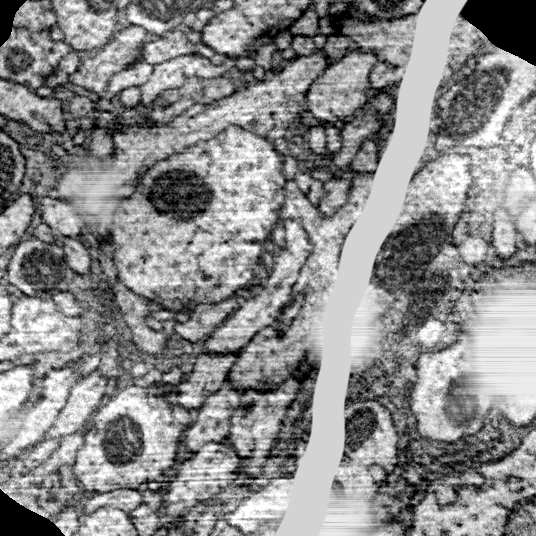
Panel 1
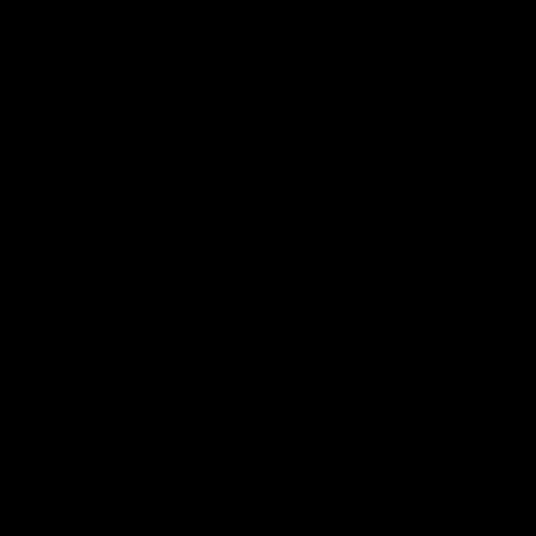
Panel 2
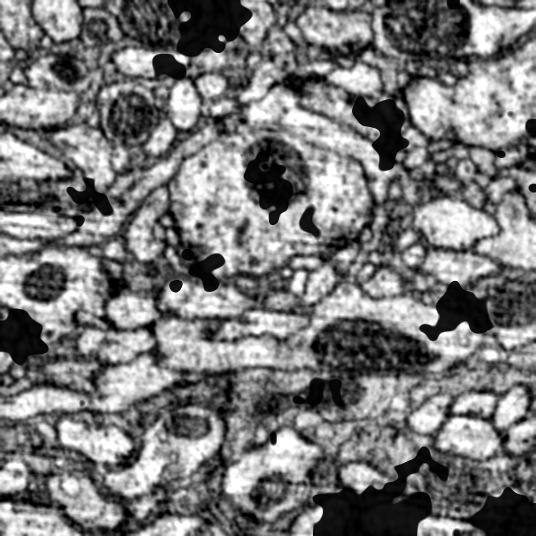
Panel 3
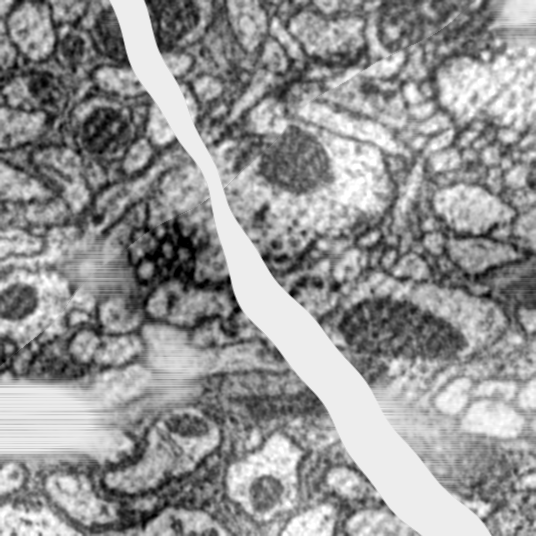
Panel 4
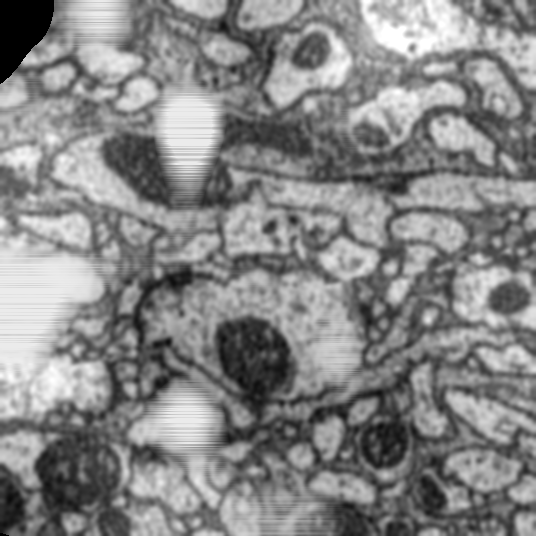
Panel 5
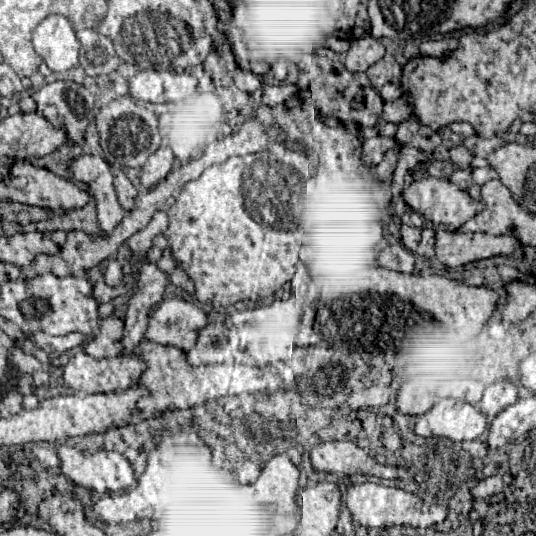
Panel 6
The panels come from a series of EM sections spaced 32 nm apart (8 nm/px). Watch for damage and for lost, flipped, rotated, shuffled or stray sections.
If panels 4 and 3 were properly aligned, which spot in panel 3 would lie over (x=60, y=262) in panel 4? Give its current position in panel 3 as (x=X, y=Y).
(x=87, y=244)

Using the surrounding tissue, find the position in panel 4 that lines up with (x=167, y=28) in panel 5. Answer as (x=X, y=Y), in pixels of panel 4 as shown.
(x=440, y=465)

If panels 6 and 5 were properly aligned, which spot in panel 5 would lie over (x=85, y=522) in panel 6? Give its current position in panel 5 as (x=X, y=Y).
(x=485, y=87)

